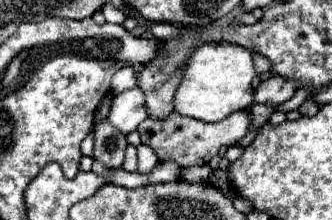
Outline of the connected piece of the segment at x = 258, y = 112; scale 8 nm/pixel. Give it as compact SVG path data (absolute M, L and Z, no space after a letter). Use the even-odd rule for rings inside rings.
M264 103L264 105L252 105L252 107L248 109L250 117L252 117L250 129L248 129L248 133L238 141L238 147L248 147L248 145L254 141L258 129L260 129L264 123L270 121L270 117L272 117L274 111L276 111L276 107L274 107L274 105L268 105L268 103Z

